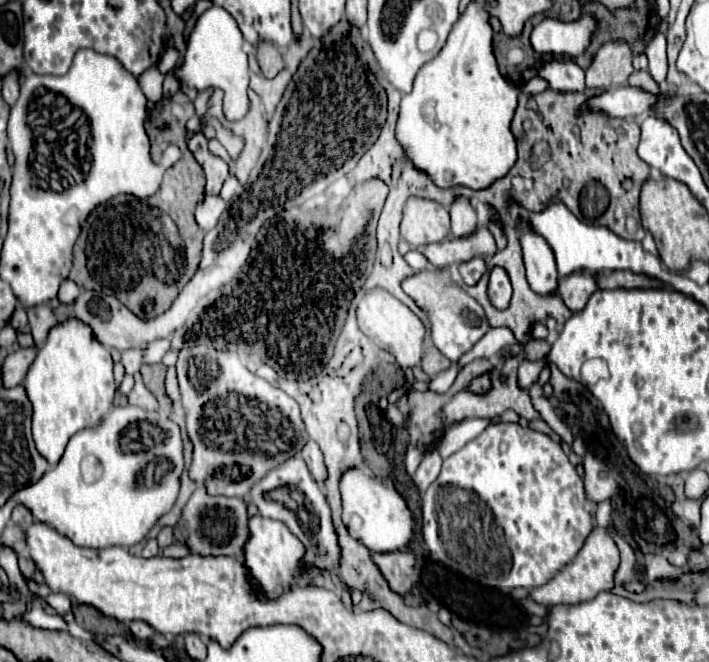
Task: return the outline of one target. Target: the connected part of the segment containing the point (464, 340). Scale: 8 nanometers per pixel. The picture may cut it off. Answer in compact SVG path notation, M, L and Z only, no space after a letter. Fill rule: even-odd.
M447 268L415 272L401 282L401 288L427 314L433 344L449 360L459 360L489 328L483 308L461 286L457 286L457 282L453 282L453 274L449 274Z

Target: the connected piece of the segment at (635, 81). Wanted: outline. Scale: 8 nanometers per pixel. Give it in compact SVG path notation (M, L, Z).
M635 72L631 78L629 78L629 84L633 86L633 88L641 88L641 90L649 90L649 94L657 94L657 90L659 90L659 86L655 84L655 80L651 78L651 74L647 74L647 72Z

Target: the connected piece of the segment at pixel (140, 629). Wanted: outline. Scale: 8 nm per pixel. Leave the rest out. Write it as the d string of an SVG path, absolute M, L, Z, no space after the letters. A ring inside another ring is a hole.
M131 622L129 630L137 640L149 640L153 636L153 632L155 632L147 622Z

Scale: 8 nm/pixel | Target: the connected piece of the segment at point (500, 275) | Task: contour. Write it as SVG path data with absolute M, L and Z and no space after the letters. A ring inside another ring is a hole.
M493 268L491 272L491 282L489 282L489 300L495 308L503 310L509 304L511 298L511 282L505 270Z

